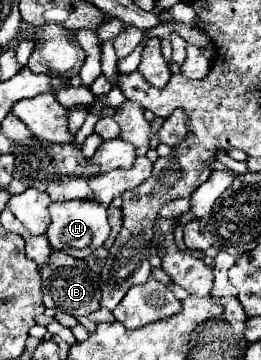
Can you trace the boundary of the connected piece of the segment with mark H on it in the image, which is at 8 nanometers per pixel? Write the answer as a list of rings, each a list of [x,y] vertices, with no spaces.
[[[65,201],[65,203],[51,203],[51,225],[47,229],[47,239],[51,247],[69,253],[75,259],[89,257],[97,247],[105,243],[109,237],[109,221],[107,221],[107,209],[105,205],[97,201]]]

